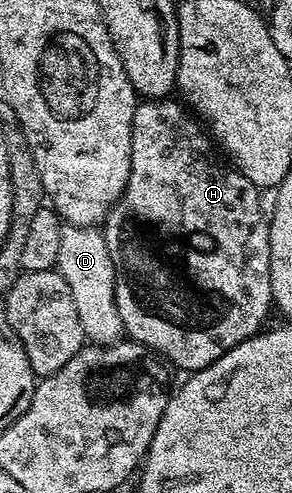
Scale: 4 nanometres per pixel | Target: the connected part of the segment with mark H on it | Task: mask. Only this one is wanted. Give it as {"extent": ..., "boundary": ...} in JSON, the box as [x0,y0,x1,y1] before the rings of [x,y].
{"extent":[102,100,274,372],"boundary":[[[144,100],[137,105],[132,125],[130,176],[126,180],[126,188],[122,196],[108,211],[108,217],[102,223],[102,233],[110,248],[110,256],[114,260],[116,269],[116,303],[118,316],[122,316],[124,334],[131,341],[148,346],[175,369],[177,366],[180,370],[188,370],[184,372],[195,372],[214,364],[214,360],[226,356],[230,348],[242,344],[248,338],[253,338],[267,323],[264,321],[268,318],[268,309],[271,311],[274,306],[270,288],[269,219],[266,217],[266,206],[260,203],[261,191],[258,187],[241,170],[236,169],[235,165],[227,161],[220,162],[219,156],[216,155],[217,147],[206,133],[205,127],[179,101],[178,103],[172,101]]]}

